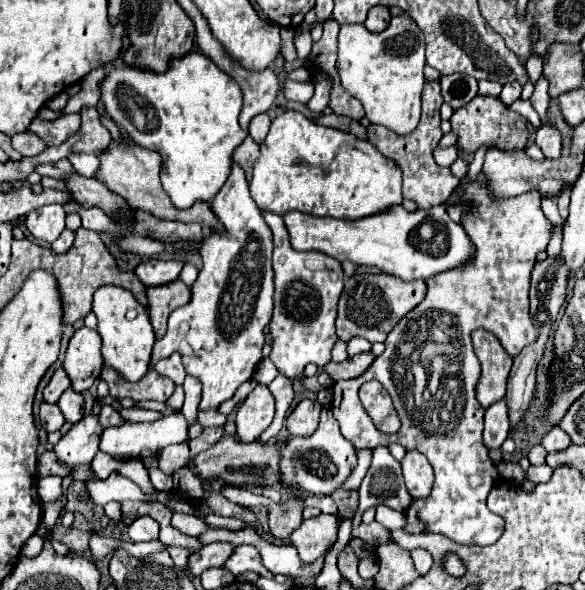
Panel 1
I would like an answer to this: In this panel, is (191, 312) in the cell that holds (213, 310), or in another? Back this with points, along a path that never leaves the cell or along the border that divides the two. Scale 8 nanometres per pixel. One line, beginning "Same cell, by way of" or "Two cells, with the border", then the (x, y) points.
Same cell, by way of (201, 311)

